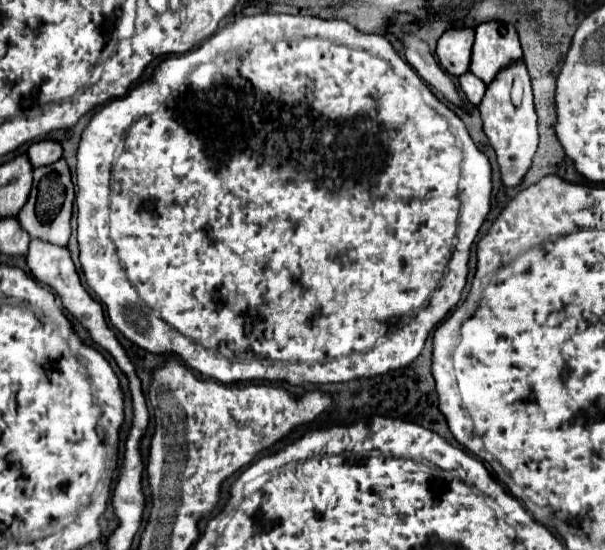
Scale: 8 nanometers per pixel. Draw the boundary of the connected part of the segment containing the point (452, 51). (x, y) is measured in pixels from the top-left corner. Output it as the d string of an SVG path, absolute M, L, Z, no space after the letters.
M447 29L437 41L437 59L439 65L449 75L463 75L471 63L471 45L473 45L473 29Z

